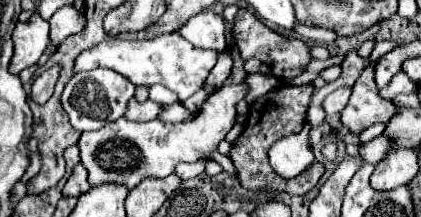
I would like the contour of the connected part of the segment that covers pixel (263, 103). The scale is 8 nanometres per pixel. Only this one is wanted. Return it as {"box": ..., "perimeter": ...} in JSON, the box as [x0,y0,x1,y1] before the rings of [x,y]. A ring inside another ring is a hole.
{"box":[229,85,325,195],"perimeter":[[[283,85],[281,89],[271,91],[265,99],[255,101],[251,105],[251,115],[249,115],[247,127],[241,133],[241,137],[235,141],[235,145],[229,153],[233,165],[237,167],[237,179],[245,189],[273,189],[273,191],[281,189],[291,195],[305,195],[319,183],[319,179],[325,171],[321,163],[317,163],[317,169],[303,171],[301,175],[297,175],[293,179],[283,179],[271,169],[269,159],[267,159],[267,151],[275,141],[279,141],[281,137],[287,137],[291,133],[299,133],[303,129],[311,95],[313,95],[313,85],[301,85],[301,87]]]}

